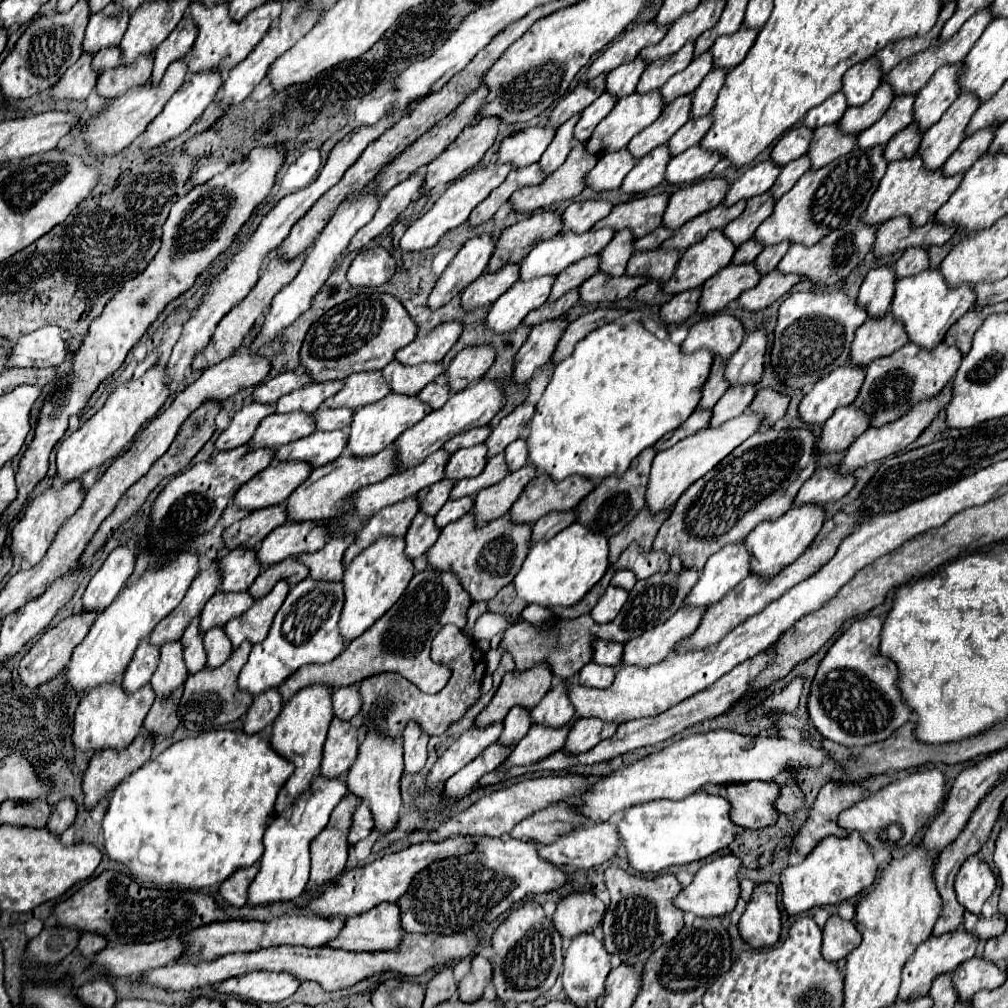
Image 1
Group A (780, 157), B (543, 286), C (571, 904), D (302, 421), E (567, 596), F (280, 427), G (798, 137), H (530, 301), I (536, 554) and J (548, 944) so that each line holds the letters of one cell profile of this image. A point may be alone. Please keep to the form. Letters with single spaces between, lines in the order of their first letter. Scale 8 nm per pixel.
A G
B H
C
D F
E I
J

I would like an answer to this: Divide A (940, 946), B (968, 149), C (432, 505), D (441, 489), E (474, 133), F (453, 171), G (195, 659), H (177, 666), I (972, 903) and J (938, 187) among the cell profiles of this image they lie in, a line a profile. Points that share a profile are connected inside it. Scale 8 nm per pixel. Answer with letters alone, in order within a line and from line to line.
A
B
C D
E F
G
H
I
J

